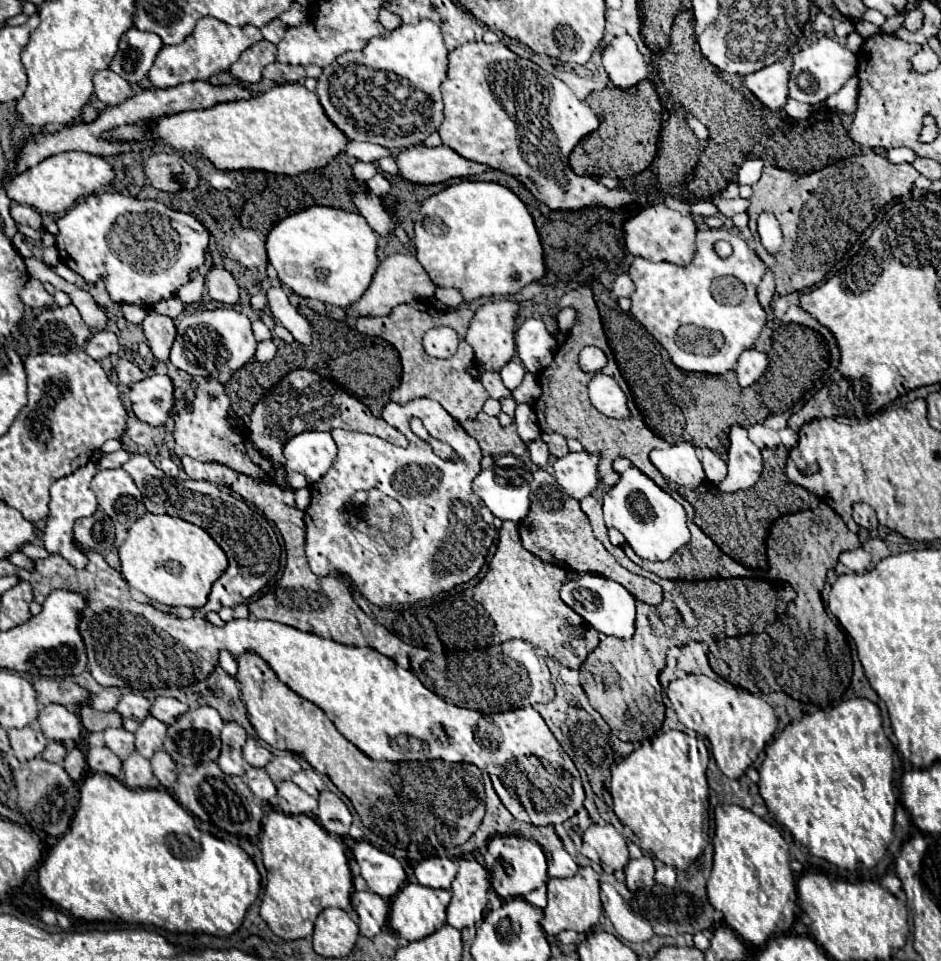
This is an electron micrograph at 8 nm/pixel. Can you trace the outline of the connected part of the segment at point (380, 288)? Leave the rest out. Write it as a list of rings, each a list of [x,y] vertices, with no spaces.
[[[391,254],[387,256],[377,272],[373,274],[371,286],[367,288],[367,292],[363,294],[363,298],[359,302],[355,302],[353,306],[347,308],[347,316],[351,318],[363,318],[363,316],[389,316],[391,310],[399,304],[407,304],[413,300],[429,300],[435,294],[435,284],[431,282],[431,278],[425,274],[423,266],[417,262],[417,258],[407,256],[407,254]]]

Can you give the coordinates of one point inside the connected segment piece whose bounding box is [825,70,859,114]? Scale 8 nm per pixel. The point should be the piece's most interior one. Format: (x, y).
(843, 101)

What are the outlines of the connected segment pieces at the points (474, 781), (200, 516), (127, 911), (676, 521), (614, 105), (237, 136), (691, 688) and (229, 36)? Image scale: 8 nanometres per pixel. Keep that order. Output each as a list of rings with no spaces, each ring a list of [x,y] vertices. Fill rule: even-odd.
[[[245,652],[237,660],[237,680],[241,684],[241,698],[247,706],[249,720],[253,728],[257,730],[259,738],[265,740],[269,746],[279,750],[289,750],[293,754],[299,754],[321,774],[327,774],[331,782],[343,792],[353,808],[357,810],[361,822],[369,830],[395,834],[395,846],[403,850],[419,850],[423,856],[439,856],[441,848],[451,848],[465,844],[471,834],[479,828],[481,818],[485,814],[485,790],[483,790],[483,772],[473,764],[461,764],[461,774],[453,770],[451,764],[443,760],[431,760],[431,762],[377,762],[367,758],[359,748],[355,748],[345,736],[339,734],[335,724],[327,718],[327,714],[315,706],[313,702],[301,698],[297,692],[293,692],[287,684],[283,684],[277,674],[271,670],[271,666],[255,652]]]
[[[135,454],[131,460],[123,466],[125,472],[133,478],[135,486],[143,494],[143,504],[151,514],[169,514],[183,518],[211,534],[211,538],[225,550],[229,558],[229,568],[221,574],[223,584],[215,584],[209,596],[209,604],[201,608],[201,612],[215,610],[219,612],[223,602],[227,606],[245,604],[249,598],[253,598],[267,582],[277,574],[279,562],[281,562],[281,546],[277,540],[275,530],[267,522],[267,518],[251,510],[243,500],[227,494],[223,488],[211,482],[199,482],[199,480],[177,480],[167,474],[163,474],[159,468],[153,466],[147,454]]]
[[[93,774],[81,786],[79,810],[75,812],[75,818],[71,822],[69,832],[65,836],[61,836],[61,840],[55,844],[55,848],[51,850],[47,860],[43,862],[43,868],[39,868],[39,886],[43,888],[43,894],[51,902],[55,902],[61,910],[67,910],[75,918],[83,918],[83,920],[123,920],[123,922],[129,922],[129,924],[153,924],[157,928],[163,928],[167,932],[177,932],[177,934],[203,932],[203,934],[211,934],[211,936],[231,936],[241,928],[249,906],[259,896],[261,874],[259,874],[255,862],[251,860],[251,856],[243,848],[239,848],[231,842],[223,842],[223,840],[211,836],[209,832],[201,832],[195,824],[195,818],[181,804],[177,804],[177,800],[169,792],[155,790],[155,788],[153,790],[141,790],[141,788],[133,790],[133,788],[127,788],[123,782],[115,780],[109,774]]]
[[[619,458],[613,468],[621,472],[621,480],[603,496],[603,516],[607,528],[619,530],[639,558],[667,560],[675,550],[691,540],[685,510],[649,476],[641,474],[629,460]]]
[[[641,80],[637,86],[629,90],[617,90],[613,86],[607,86],[601,92],[591,92],[587,96],[587,102],[597,112],[601,126],[597,132],[585,136],[569,156],[569,164],[579,176],[607,174],[607,164],[615,164],[615,160],[655,158],[663,108],[659,94],[649,80]]]
[[[299,82],[273,86],[269,92],[263,92],[261,96],[251,98],[251,100],[225,102],[209,110],[193,110],[193,112],[175,114],[169,118],[157,120],[157,124],[153,126],[143,126],[143,124],[121,126],[117,130],[111,130],[109,134],[117,140],[159,138],[163,144],[169,144],[177,150],[189,150],[189,152],[203,154],[219,170],[263,170],[271,174],[289,174],[289,176],[307,172],[307,170],[319,170],[321,166],[327,166],[347,146],[347,136],[329,120],[329,116],[325,114],[319,102],[319,96],[307,90]]]
[[[689,674],[685,678],[673,680],[669,684],[667,696],[679,716],[679,722],[711,742],[713,758],[727,778],[741,778],[755,762],[763,746],[771,742],[773,734],[777,732],[777,714],[765,700],[743,688],[719,684],[707,676]]]
[[[201,18],[193,34],[183,44],[161,48],[147,76],[155,88],[169,88],[183,82],[207,80],[213,74],[225,72],[247,48],[251,48],[259,40],[263,40],[263,36],[257,26],[229,26],[217,18]]]

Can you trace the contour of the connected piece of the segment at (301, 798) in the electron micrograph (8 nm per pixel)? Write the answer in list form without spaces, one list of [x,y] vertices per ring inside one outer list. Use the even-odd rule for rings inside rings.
[[[279,782],[277,796],[281,798],[281,806],[287,814],[307,814],[311,816],[317,810],[317,800],[303,792],[293,782]]]

